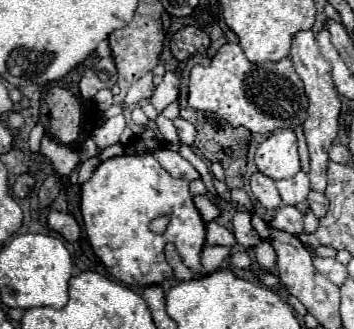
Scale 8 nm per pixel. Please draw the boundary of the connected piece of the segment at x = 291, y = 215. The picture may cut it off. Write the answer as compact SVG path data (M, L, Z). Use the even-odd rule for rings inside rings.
M279 206L277 214L267 222L267 226L299 236L303 232L303 214L295 206Z

